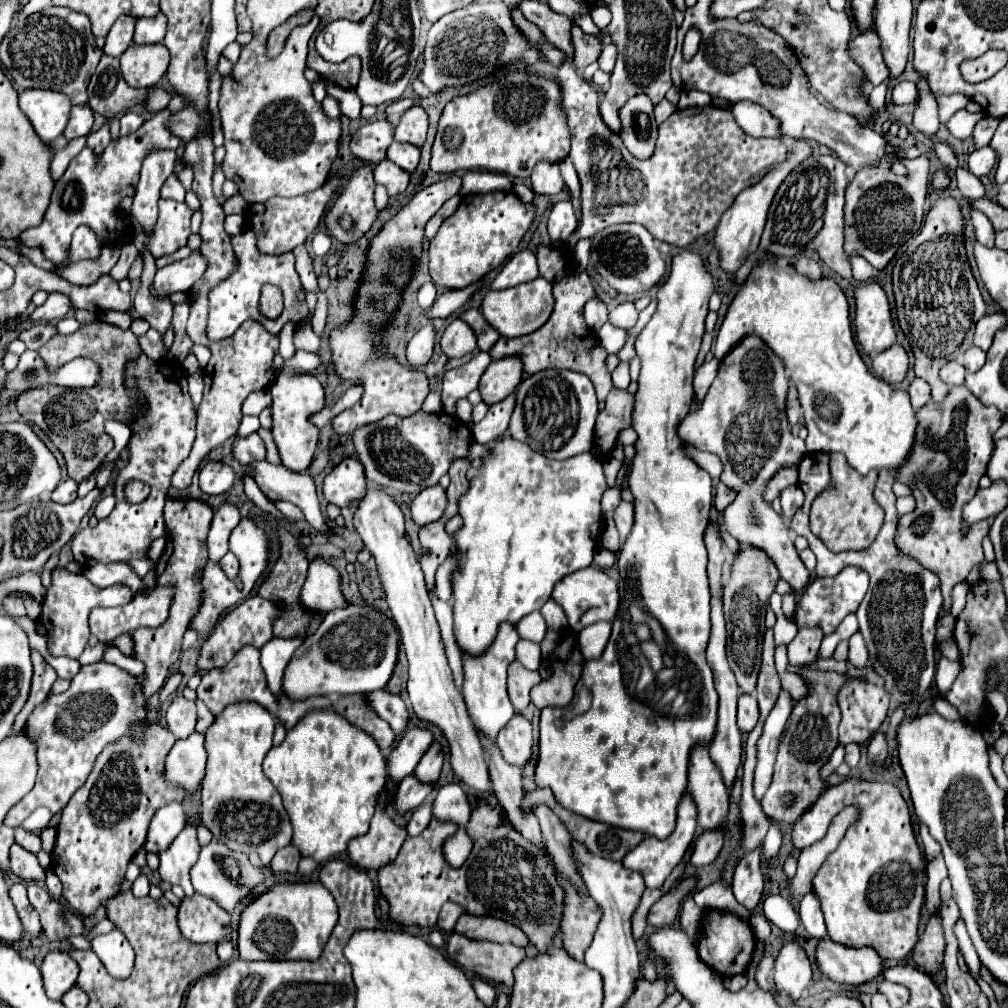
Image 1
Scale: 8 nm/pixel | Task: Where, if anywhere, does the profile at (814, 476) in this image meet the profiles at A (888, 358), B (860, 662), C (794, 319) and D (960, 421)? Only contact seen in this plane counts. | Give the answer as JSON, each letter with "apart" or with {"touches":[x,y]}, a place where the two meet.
{"A":"apart","B":{"touches":[863,638]},"C":{"touches":[819,451]},"D":{"touches":[918,564]}}

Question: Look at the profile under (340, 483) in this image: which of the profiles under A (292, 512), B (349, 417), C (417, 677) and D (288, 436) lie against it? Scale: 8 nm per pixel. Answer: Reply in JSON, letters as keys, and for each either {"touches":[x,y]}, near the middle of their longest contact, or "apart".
{"A":"apart","B":"apart","C":{"touches":[365,494]},"D":"apart"}

